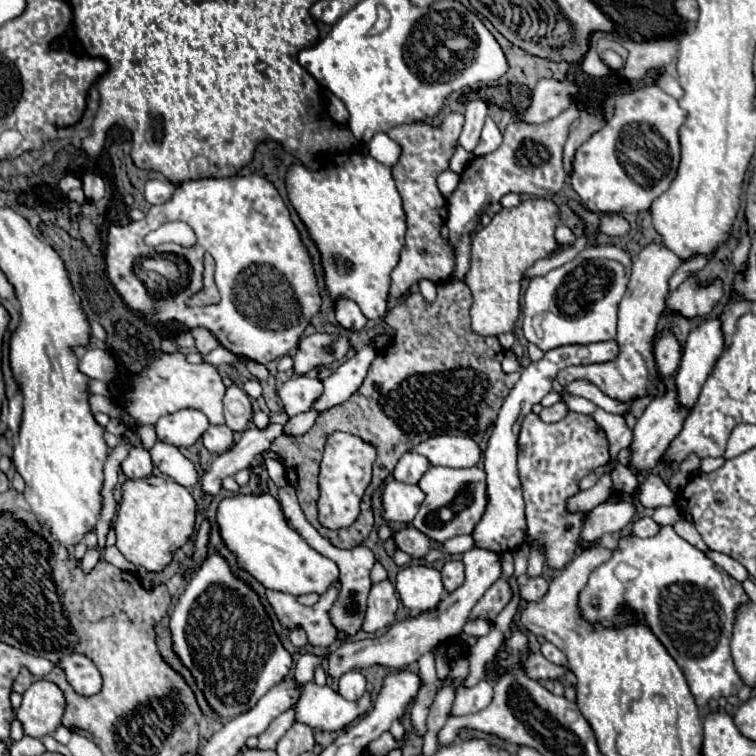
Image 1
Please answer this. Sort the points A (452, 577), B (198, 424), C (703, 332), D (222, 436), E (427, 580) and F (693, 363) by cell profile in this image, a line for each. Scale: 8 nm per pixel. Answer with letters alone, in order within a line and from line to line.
A
B
C F
D
E

